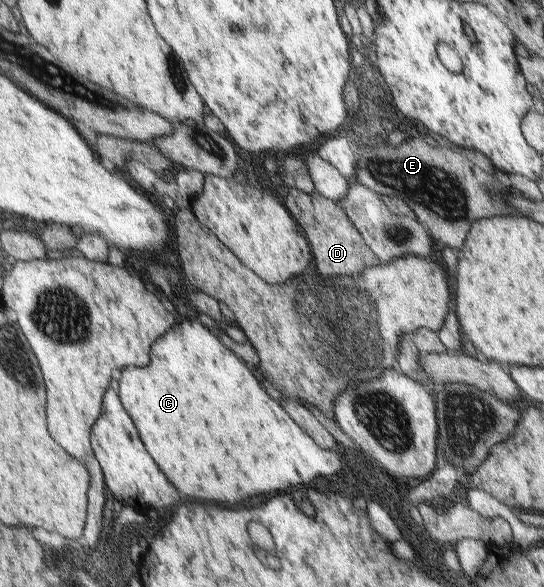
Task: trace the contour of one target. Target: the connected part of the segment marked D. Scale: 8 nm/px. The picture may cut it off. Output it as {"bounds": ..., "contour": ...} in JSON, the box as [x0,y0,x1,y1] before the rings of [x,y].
{"bounds":[284,187,380,278],"contour":[[[290,187],[284,204],[293,213],[294,220],[302,225],[303,231],[308,233],[310,248],[314,253],[314,267],[322,276],[341,274],[358,278],[366,267],[380,265],[379,258],[366,246],[359,232],[335,201],[328,200],[315,190],[306,194]]]}

